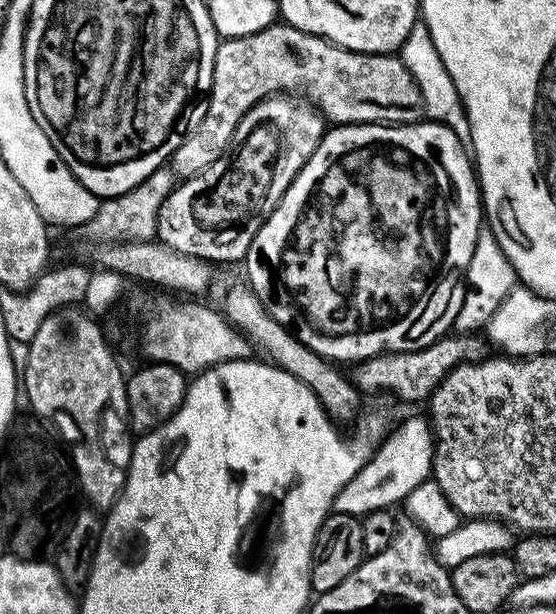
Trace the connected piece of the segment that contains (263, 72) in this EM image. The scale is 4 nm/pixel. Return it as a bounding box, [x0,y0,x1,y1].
[172,24,424,180]

